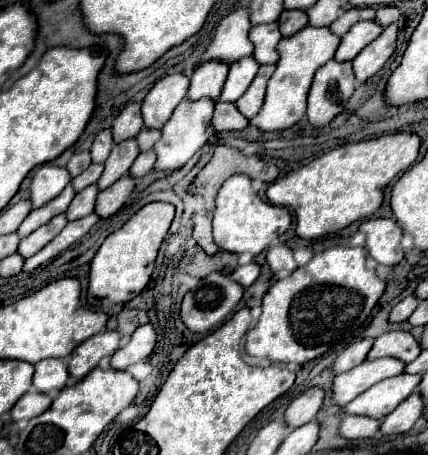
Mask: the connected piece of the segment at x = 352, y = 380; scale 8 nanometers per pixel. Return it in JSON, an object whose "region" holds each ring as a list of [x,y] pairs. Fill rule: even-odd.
{"region":[[[380,358],[380,360],[364,360],[356,368],[342,372],[334,378],[332,398],[336,404],[346,406],[350,400],[366,392],[370,386],[384,378],[392,378],[404,372],[404,362],[396,358]]]}

